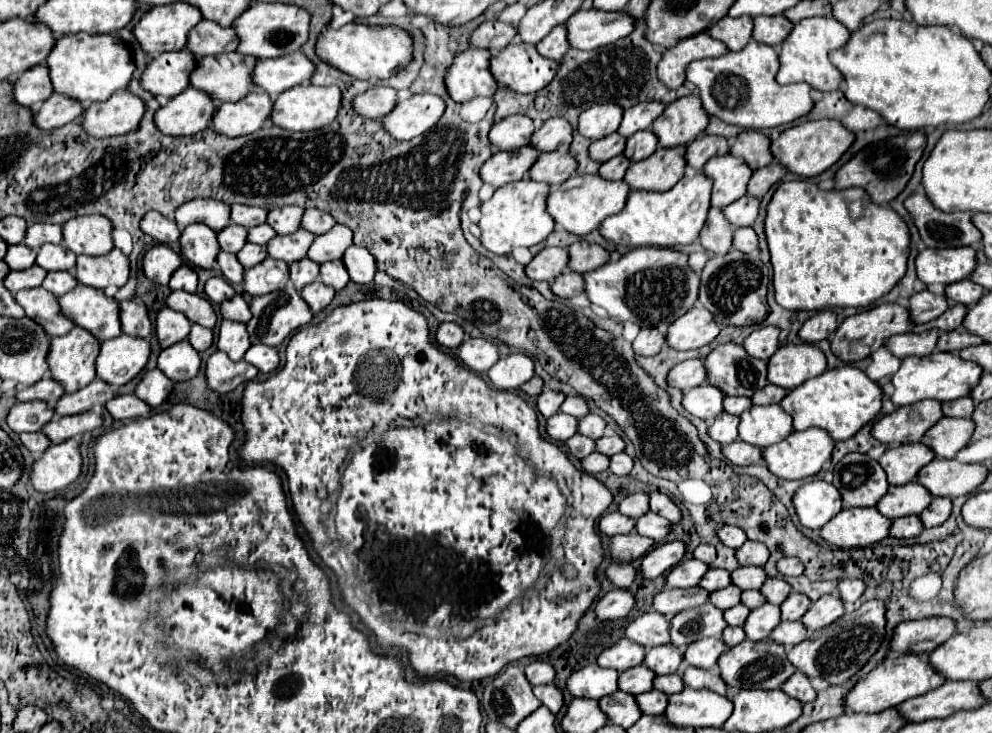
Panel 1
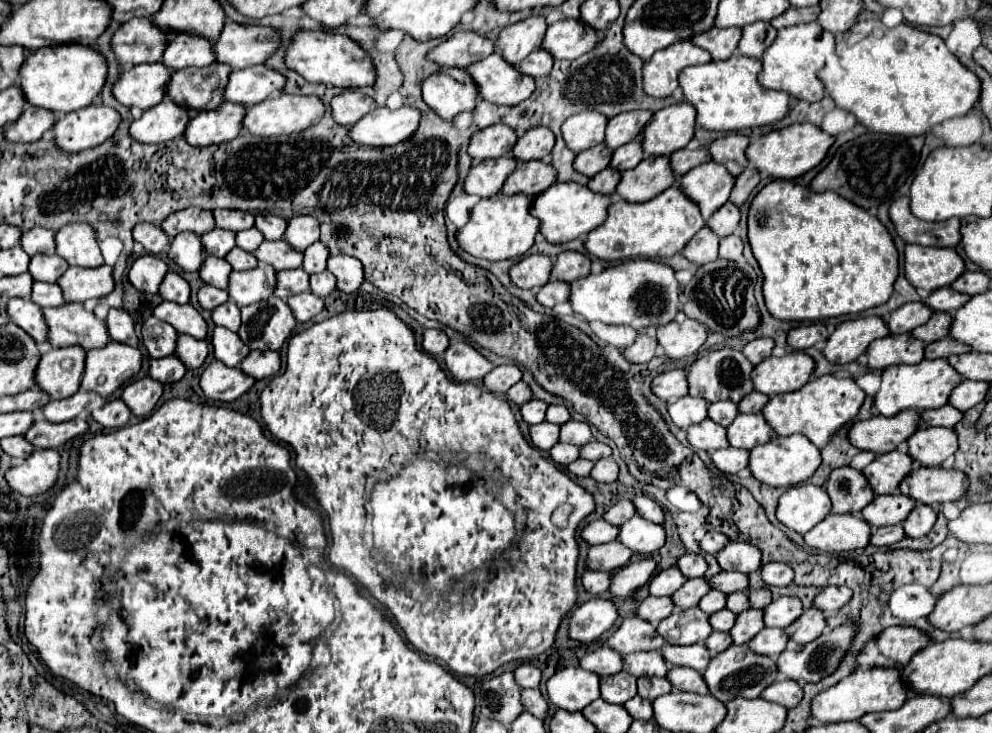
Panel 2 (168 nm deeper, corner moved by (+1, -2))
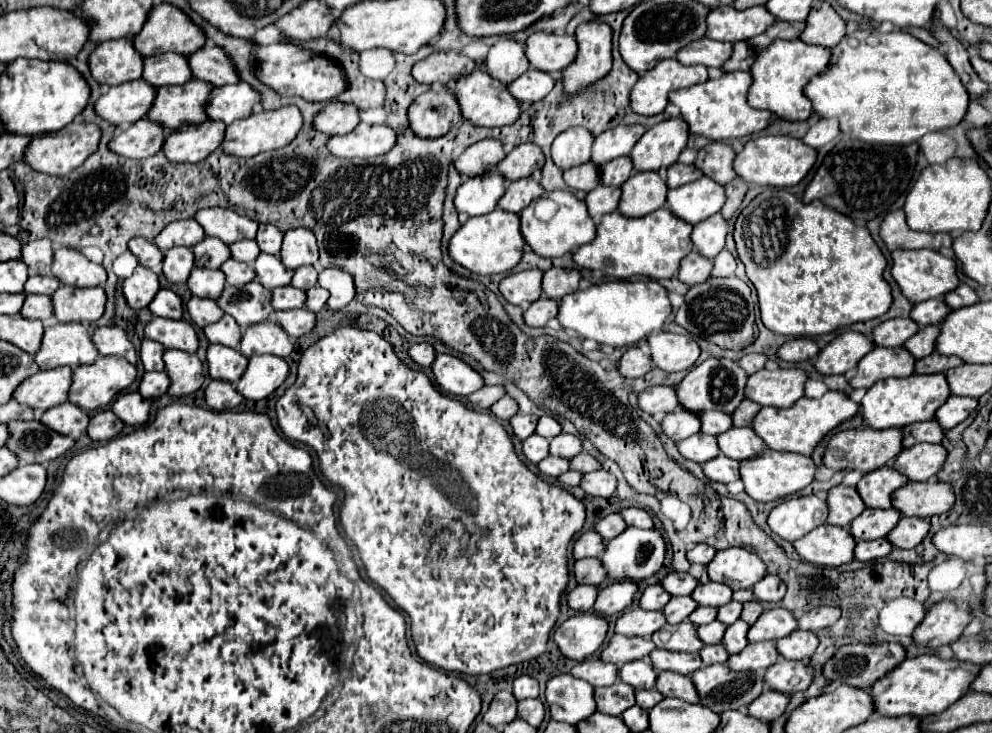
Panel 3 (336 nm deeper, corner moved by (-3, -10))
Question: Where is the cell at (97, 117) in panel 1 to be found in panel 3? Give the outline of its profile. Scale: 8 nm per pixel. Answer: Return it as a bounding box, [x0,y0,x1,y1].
[25,120,101,176]

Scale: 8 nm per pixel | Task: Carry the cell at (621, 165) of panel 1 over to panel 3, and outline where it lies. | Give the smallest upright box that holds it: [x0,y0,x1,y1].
[585,184,621,222]

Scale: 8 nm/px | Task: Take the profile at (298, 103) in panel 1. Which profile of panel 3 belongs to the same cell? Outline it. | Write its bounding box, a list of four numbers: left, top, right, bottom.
[221,106,303,158]

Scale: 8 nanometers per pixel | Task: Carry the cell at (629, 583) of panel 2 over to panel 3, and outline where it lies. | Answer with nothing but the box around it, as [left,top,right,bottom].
[595,580,639,616]

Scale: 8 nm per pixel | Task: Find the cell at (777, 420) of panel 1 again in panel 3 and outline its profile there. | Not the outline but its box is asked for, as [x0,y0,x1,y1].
[717,426,765,460]

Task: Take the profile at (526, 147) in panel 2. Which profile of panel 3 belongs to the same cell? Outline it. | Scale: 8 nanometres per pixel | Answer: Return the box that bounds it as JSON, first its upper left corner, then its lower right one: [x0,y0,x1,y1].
[497,144,545,182]

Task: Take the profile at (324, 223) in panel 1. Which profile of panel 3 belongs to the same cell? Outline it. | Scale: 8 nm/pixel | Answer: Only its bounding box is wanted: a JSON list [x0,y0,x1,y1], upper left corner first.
[281,228,319,268]

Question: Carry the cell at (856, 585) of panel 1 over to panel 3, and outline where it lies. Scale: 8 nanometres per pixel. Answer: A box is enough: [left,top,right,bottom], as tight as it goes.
[799,606,841,632]

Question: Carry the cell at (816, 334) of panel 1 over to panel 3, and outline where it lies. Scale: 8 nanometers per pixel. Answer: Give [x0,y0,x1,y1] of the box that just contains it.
[779,338,819,362]

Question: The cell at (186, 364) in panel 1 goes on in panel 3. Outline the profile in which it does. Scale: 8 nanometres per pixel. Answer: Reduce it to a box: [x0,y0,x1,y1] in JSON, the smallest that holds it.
[139,370,171,398]

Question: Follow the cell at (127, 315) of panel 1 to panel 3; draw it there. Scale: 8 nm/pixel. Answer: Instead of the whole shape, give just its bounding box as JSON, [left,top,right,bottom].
[93,326,137,364]

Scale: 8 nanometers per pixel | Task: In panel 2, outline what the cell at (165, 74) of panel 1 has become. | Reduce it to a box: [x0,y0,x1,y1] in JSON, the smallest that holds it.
[113,62,169,110]

